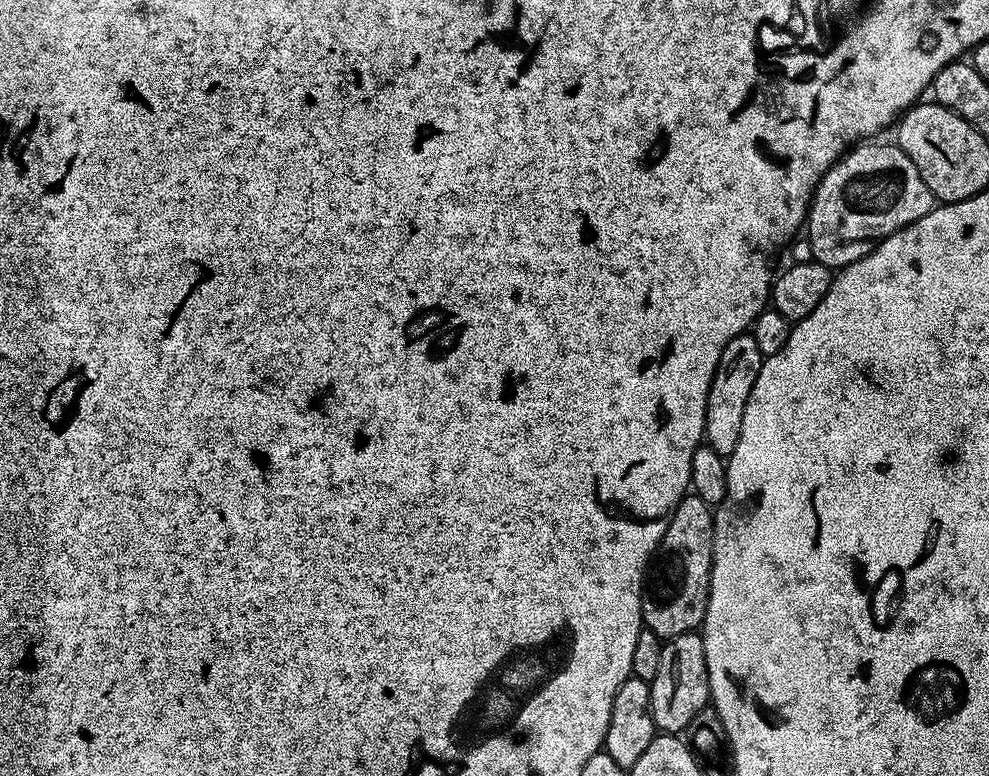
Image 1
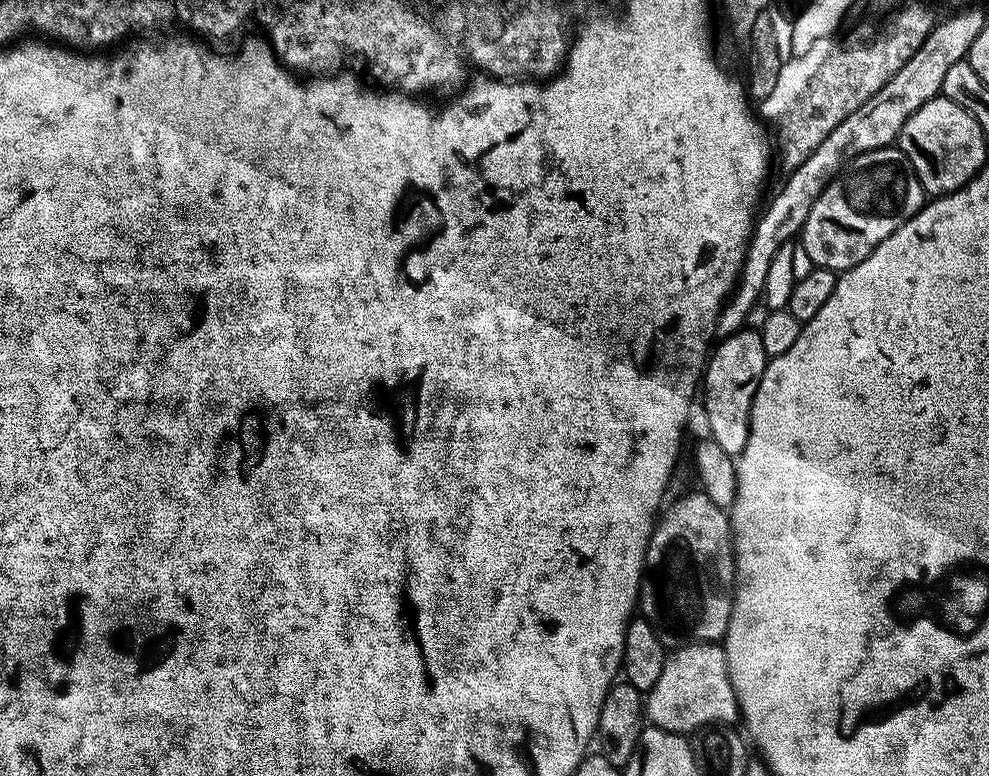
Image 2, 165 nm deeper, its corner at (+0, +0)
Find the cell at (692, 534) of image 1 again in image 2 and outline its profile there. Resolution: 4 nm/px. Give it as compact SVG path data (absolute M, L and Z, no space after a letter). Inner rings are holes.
M693 490L689 496L680 496L670 504L663 509L656 527L652 530L652 537L648 539L648 553L644 555L642 577L643 607L645 604L650 611L657 612L655 623L661 629L669 628L670 631L688 636L684 638L691 638L696 642L723 641L732 617L734 595L734 553L729 513L714 506L714 502L710 502L710 498L706 498L706 494L699 490Z

